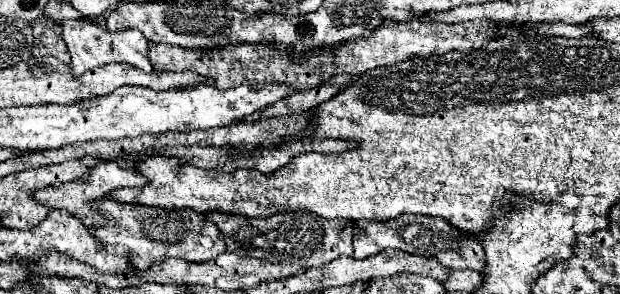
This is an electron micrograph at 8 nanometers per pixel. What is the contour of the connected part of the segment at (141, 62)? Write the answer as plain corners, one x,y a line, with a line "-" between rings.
72,19
62,21
60,27
62,27
62,39
70,53
70,69
74,75
82,75
84,71
98,65
122,63
122,61
130,63
136,69
152,71
152,65
148,59
148,41
146,37
142,37
138,29
122,29
122,31
112,33
112,31
92,25
90,21
72,21

